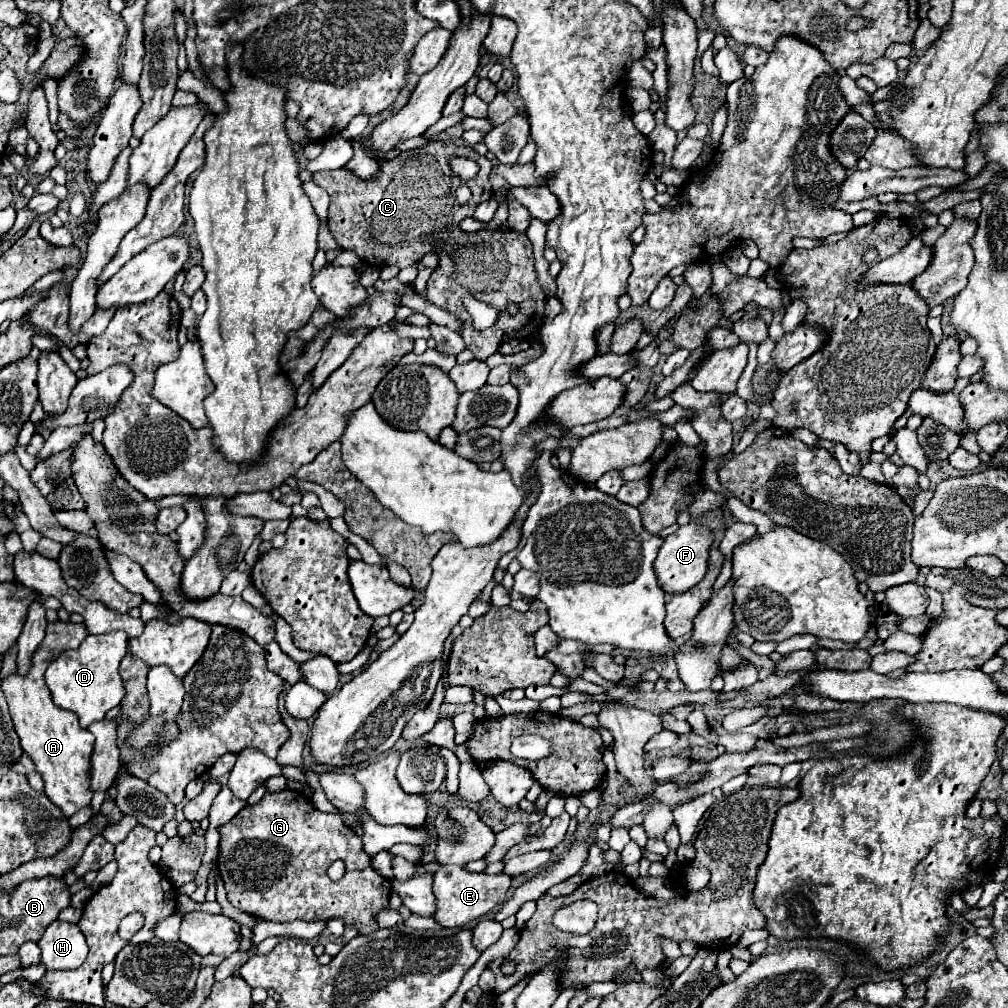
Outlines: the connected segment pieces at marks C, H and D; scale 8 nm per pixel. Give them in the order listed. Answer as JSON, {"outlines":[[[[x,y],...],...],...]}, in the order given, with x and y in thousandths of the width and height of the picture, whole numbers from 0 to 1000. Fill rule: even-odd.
{"outlines":[[[[430,139],[420,147],[398,151],[394,157],[382,159],[374,175],[366,179],[358,179],[342,167],[311,173],[311,181],[320,185],[328,194],[324,222],[340,248],[352,250],[366,264],[392,262],[396,266],[410,264],[426,250],[434,252],[436,262],[424,280],[422,296],[451,312],[459,319],[455,331],[473,357],[483,357],[491,351],[501,335],[525,337],[525,333],[533,333],[539,323],[541,308],[541,292],[533,280],[529,262],[529,244],[521,230],[459,230],[455,226],[455,220],[469,214],[473,202],[479,200],[483,192],[489,192],[485,181],[487,167],[487,159],[473,153],[467,145]],[[447,155],[465,157],[475,163],[473,175],[463,179],[469,194],[461,204],[455,204],[451,198],[451,188],[459,183],[459,179],[447,171]],[[463,292],[493,306],[495,310],[501,310],[505,300],[513,300],[517,302],[517,310],[505,317],[493,317],[487,325],[471,327],[467,323],[467,313],[459,304],[459,296]]],[[[61,913],[49,917],[37,937],[41,940],[41,956],[47,962],[76,960],[86,948],[86,935],[80,923]]],[[[120,625],[98,631],[88,629],[76,645],[64,645],[59,653],[55,653],[49,659],[45,675],[51,685],[53,696],[59,702],[74,706],[82,722],[86,722],[94,714],[102,714],[104,708],[110,702],[118,700],[118,696],[122,694],[124,683],[118,671],[118,659],[126,649],[126,635],[128,631]]]]}

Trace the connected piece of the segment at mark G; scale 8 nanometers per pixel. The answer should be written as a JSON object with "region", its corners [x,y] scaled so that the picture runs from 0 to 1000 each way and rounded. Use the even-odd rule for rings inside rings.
{"region":[[[287,782],[279,786],[263,786],[255,798],[243,800],[229,815],[217,819],[215,825],[219,829],[215,861],[223,875],[225,893],[239,905],[271,915],[338,911],[342,921],[352,921],[358,929],[376,921],[372,907],[386,899],[388,873],[380,871],[368,859],[368,849],[358,845],[358,831],[352,829],[352,825],[342,819],[334,808],[316,806],[301,786]],[[336,851],[342,853],[344,865],[338,873],[330,875],[324,871],[324,861]]]}

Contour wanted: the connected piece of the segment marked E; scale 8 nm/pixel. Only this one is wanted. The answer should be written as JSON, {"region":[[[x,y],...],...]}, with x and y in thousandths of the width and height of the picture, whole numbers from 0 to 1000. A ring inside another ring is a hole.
{"region":[[[438,859],[430,869],[430,887],[434,889],[434,907],[432,913],[441,921],[459,921],[491,899],[503,893],[507,881],[507,869],[503,867],[481,867],[481,865],[463,865],[459,859]]]}

